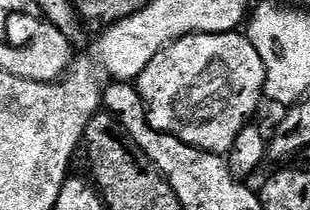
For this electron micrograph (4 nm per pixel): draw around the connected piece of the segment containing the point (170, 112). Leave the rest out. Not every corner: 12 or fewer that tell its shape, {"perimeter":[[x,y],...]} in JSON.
{"perimeter":[[245,33],[184,36],[136,79],[146,115],[225,155],[266,68]]}

